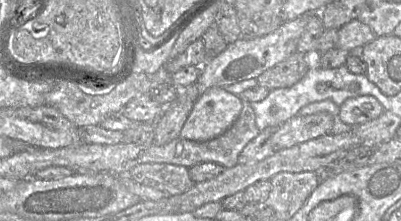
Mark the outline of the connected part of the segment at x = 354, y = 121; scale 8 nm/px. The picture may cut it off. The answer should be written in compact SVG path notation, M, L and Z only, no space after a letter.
M371 95L348 98L339 108L340 120L354 126L374 120L385 111L379 101Z

